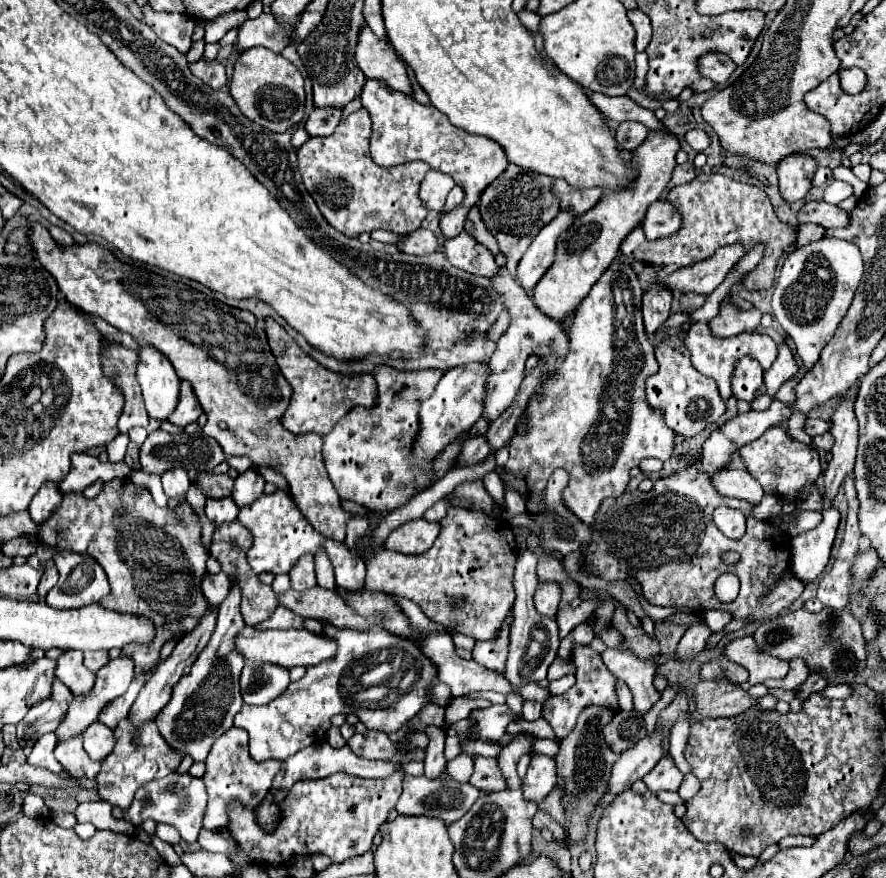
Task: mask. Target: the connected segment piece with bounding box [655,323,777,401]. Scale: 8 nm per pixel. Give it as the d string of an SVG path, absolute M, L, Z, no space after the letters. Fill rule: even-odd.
M693 323L687 333L683 333L681 327L669 327L669 329L663 329L663 331L657 331L655 333L655 345L661 345L665 339L669 337L681 337L683 343L687 345L689 353L691 353L691 363L693 367L707 375L707 377L713 377L719 385L719 393L721 397L727 401L731 397L731 377L733 377L733 369L735 369L735 363L741 359L741 357L753 357L759 361L759 365L763 367L763 371L769 371L773 361L777 359L777 345L775 341L769 337L769 335L763 335L763 333L741 333L741 335L733 335L733 337L715 337L709 329L709 323Z

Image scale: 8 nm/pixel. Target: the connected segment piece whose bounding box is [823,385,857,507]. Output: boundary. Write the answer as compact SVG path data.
M857 385L845 393L835 407L835 413L831 415L831 435L835 437L835 445L831 449L833 459L829 461L827 473L825 473L825 507L831 505L837 489L843 483L843 477L853 473L853 463L857 455L857 417L853 411L853 403L857 397Z

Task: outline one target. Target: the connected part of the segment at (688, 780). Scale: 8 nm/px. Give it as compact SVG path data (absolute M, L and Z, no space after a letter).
M685 775L681 787L677 789L679 797L681 797L685 803L687 803L687 801L697 793L697 791L699 791L699 779L697 779L695 775Z

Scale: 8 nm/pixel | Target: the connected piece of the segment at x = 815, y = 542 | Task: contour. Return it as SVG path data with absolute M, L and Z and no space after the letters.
M823 509L823 521L817 529L801 533L791 541L791 569L805 583L817 579L829 563L833 539L839 525L837 509Z

